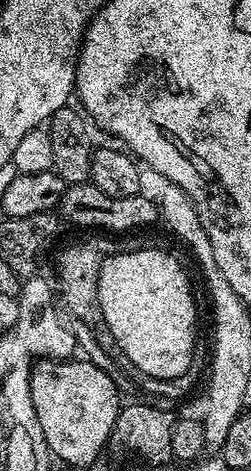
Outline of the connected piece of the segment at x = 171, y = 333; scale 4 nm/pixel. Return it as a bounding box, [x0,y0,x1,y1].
[97,247,195,379]

